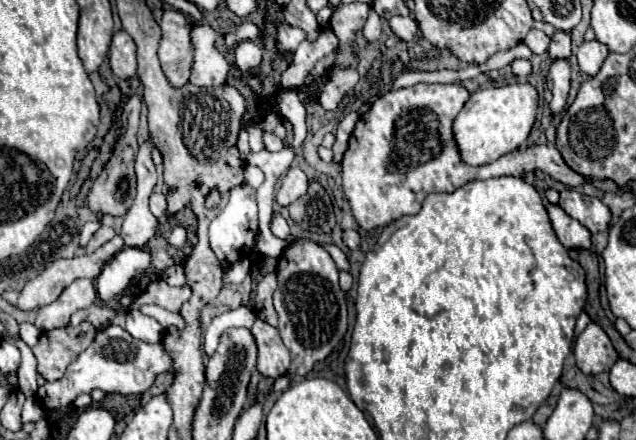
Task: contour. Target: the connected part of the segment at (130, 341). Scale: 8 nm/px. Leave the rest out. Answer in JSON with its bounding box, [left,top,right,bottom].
[35,325,171,411]

